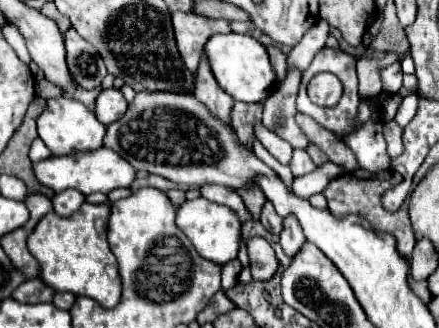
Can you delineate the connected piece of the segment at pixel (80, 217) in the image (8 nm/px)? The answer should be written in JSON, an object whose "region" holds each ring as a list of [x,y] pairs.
{"region":[[[84,203],[74,215],[58,217],[56,213],[46,213],[32,235],[28,237],[28,249],[40,265],[40,279],[54,291],[68,291],[74,295],[86,295],[98,301],[102,307],[110,309],[120,299],[120,275],[116,257],[112,255],[106,241],[106,221],[110,215],[110,205],[90,205]]]}

